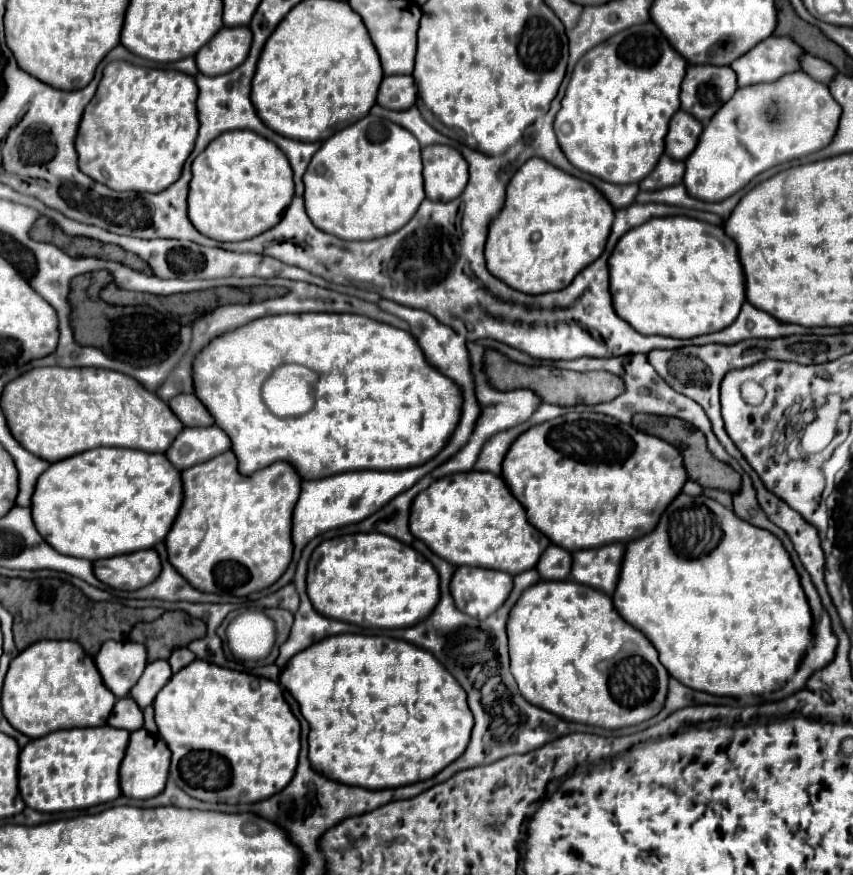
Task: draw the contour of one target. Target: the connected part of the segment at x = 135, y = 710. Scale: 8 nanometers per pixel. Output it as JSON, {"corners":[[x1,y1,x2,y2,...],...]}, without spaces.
{"corners":[[123,697,115,703,113,713,107,719,107,725,115,729,125,729,125,731,137,731,143,727,143,713,139,705,131,697]]}

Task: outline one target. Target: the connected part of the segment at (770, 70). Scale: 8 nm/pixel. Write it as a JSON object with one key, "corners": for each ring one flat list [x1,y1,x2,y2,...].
{"corners":[[767,37,743,57,731,63,731,69,737,75,737,85,755,85,761,81,775,81,777,77,799,69,797,65,797,45,785,41,785,37]]}

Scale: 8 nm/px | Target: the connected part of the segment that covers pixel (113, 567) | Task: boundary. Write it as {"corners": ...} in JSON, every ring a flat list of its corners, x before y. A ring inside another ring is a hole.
{"corners":[[133,551,127,555,117,555,101,561,93,561,95,577,121,591,135,591,157,579,161,573,161,561,157,551]]}

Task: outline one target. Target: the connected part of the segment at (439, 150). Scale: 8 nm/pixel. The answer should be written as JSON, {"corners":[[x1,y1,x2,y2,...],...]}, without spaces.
{"corners":[[427,145,421,149,427,199,451,201,467,185,467,161,449,145]]}

